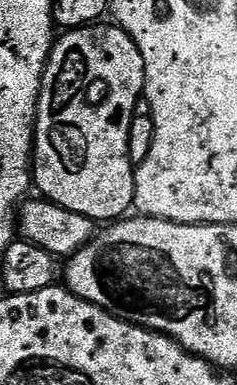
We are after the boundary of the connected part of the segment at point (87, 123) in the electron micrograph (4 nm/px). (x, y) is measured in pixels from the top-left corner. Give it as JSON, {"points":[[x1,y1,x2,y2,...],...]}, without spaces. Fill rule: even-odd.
{"points":[[88,25,68,30,59,40,54,40,47,57,47,70,43,73,43,88,39,94,39,113,35,116,35,149,33,152,33,183,42,198,56,203,58,207,69,209,73,213,81,213,96,221,119,221,132,210,135,201,135,167,129,153,129,129,135,120,135,106,141,101,145,91,145,61,137,49,137,45,118,25]]}

